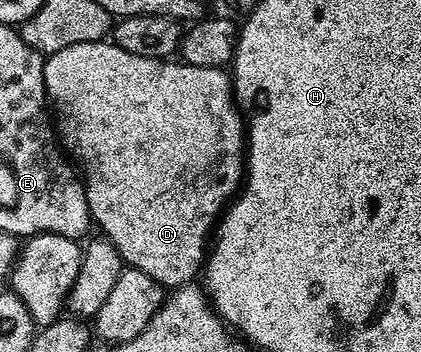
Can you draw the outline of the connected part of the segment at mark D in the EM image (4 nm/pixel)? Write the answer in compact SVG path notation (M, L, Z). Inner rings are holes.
M106 39L97 42L81 42L77 46L65 46L65 50L57 50L50 53L43 61L43 77L45 78L45 90L50 107L53 109L53 124L57 129L58 139L61 141L62 147L66 149L72 157L73 155L79 159L78 167L81 169L82 179L85 181L87 189L87 205L89 206L89 214L96 229L100 228L102 235L113 242L113 246L117 246L117 250L121 254L124 265L128 268L136 268L145 274L149 274L149 278L153 278L157 283L162 284L164 289L174 290L182 284L190 284L196 279L195 275L200 275L201 269L204 267L205 261L209 255L209 241L212 239L213 233L216 231L217 225L227 207L232 200L235 199L240 191L241 185L245 180L245 149L247 146L247 137L245 135L245 117L239 110L239 105L235 102L235 90L233 80L230 75L222 68L206 68L205 66L189 66L182 62L168 62L167 60L154 60L153 58L141 58L137 54L129 54L125 50L121 50L113 42Z

